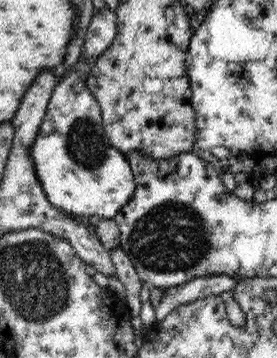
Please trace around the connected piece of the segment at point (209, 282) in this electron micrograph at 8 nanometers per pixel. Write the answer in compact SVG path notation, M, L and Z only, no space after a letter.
M218 274L195 278L195 280L179 284L179 286L163 288L160 303L154 309L156 322L163 321L176 306L189 304L206 296L230 292L235 288L239 279L241 278Z

